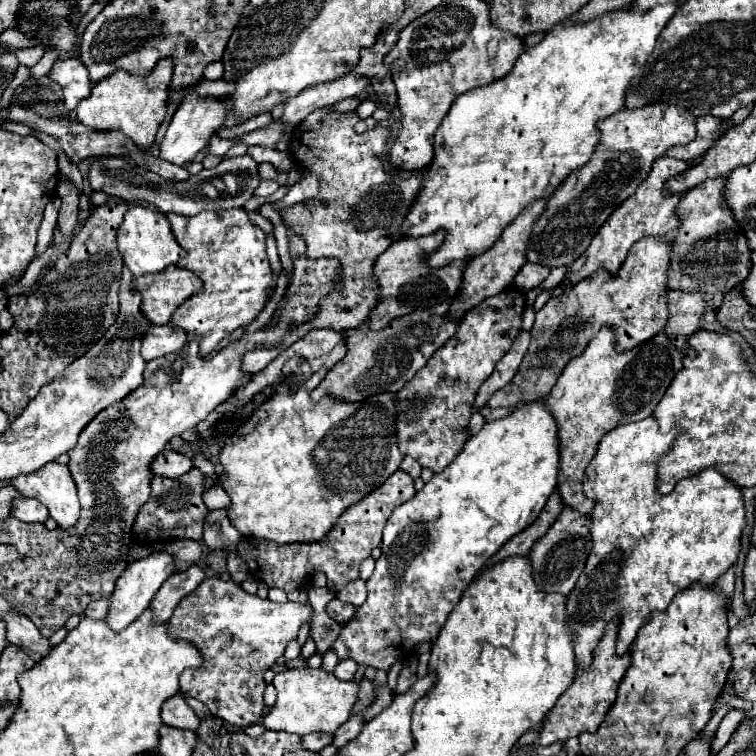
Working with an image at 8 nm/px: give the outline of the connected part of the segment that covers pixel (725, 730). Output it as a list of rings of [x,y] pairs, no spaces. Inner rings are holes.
[[[735,709],[735,711],[731,711],[731,713],[727,713],[725,717],[723,717],[723,721],[721,721],[721,725],[719,725],[719,729],[717,729],[717,735],[715,735],[715,741],[713,741],[713,755],[729,741],[729,737],[731,737],[731,733],[733,733],[733,729],[739,725],[739,721],[743,719],[743,713],[745,711],[739,711],[739,709]]]

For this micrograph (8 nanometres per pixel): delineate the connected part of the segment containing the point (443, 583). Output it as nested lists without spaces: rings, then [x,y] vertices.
[[[531,401],[517,407],[505,419],[495,419],[483,425],[483,429],[469,437],[463,453],[439,475],[433,475],[413,499],[393,511],[383,529],[381,557],[375,571],[367,581],[367,601],[357,609],[355,617],[343,625],[339,639],[333,643],[333,651],[339,659],[355,659],[359,665],[373,665],[389,671],[395,661],[421,641],[433,643],[449,613],[461,599],[463,589],[483,569],[485,561],[495,555],[507,539],[527,529],[531,521],[541,513],[547,497],[557,487],[559,475],[559,427],[555,417],[547,409],[547,401]]]

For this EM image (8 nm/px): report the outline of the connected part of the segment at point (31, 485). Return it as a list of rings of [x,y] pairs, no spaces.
[[[47,463],[31,475],[19,475],[13,479],[13,487],[25,497],[41,501],[61,529],[71,529],[77,523],[81,505],[77,499],[77,485],[67,465]]]

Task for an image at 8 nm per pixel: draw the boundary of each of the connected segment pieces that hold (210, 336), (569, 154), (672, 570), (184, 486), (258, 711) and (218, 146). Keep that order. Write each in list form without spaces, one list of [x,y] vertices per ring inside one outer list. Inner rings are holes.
[[[243,209],[203,211],[195,217],[169,213],[167,219],[175,239],[187,251],[177,265],[193,271],[205,283],[203,293],[195,293],[177,307],[171,325],[185,329],[189,335],[201,335],[199,353],[209,355],[221,339],[249,325],[269,299],[275,277],[265,253],[265,233],[249,221]]]
[[[679,1],[655,5],[655,7],[649,9],[649,11],[631,11],[631,9],[625,11],[625,9],[615,9],[615,11],[611,11],[611,13],[603,13],[601,17],[597,17],[597,19],[593,19],[593,21],[589,21],[589,23],[567,23],[567,21],[557,23],[551,31],[545,33],[545,37],[543,37],[541,43],[537,43],[535,47],[527,47],[527,49],[517,57],[513,69],[511,69],[505,77],[501,77],[501,79],[497,79],[497,81],[493,81],[493,83],[489,83],[489,85],[485,85],[485,87],[475,87],[475,89],[471,89],[471,91],[459,95],[459,97],[453,101],[453,105],[451,105],[447,117],[443,119],[443,123],[439,125],[439,129],[437,129],[437,133],[435,133],[435,143],[433,143],[433,147],[435,147],[435,157],[433,157],[433,163],[429,165],[429,171],[427,171],[427,175],[425,175],[427,179],[423,181],[423,195],[419,193],[419,197],[417,197],[417,201],[415,201],[415,205],[413,205],[413,209],[411,209],[411,213],[407,215],[407,221],[403,223],[403,235],[409,235],[409,237],[429,235],[429,233],[433,233],[433,231],[437,231],[437,229],[445,229],[445,231],[447,231],[447,239],[445,239],[443,245],[437,249],[437,253],[433,253],[433,255],[429,257],[429,265],[433,265],[433,267],[443,267],[443,265],[447,265],[447,263],[451,263],[451,261],[455,261],[455,259],[465,259],[465,257],[473,257],[473,255],[483,253],[485,249],[489,249],[489,247],[499,239],[499,235],[503,233],[503,229],[523,211],[525,205],[529,205],[533,199],[549,197],[549,195],[559,187],[559,183],[561,183],[571,171],[583,167],[583,165],[591,159],[591,155],[593,155],[593,151],[595,151],[595,145],[599,143],[597,121],[601,121],[601,119],[605,119],[605,117],[609,117],[609,115],[613,115],[613,113],[617,113],[617,111],[623,109],[623,97],[625,97],[627,85],[631,85],[631,81],[633,81],[633,79],[641,73],[641,69],[647,65],[647,59],[649,59],[649,55],[651,55],[653,49],[655,49],[655,43],[657,43],[659,33],[663,31],[663,27],[667,25],[667,21],[675,15],[675,7],[679,7]]]
[[[645,417],[643,421],[635,421],[629,425],[617,425],[601,437],[597,453],[585,469],[587,477],[583,481],[583,491],[595,501],[595,509],[591,513],[593,549],[581,573],[581,579],[567,595],[567,611],[571,617],[571,629],[575,633],[575,655],[581,669],[587,667],[593,659],[593,649],[603,635],[607,615],[609,619],[613,619],[617,613],[621,613],[617,653],[625,653],[641,625],[645,625],[651,617],[653,609],[665,611],[675,593],[695,581],[699,581],[701,585],[713,585],[717,577],[721,577],[737,561],[747,519],[741,489],[733,481],[725,479],[719,469],[709,467],[695,477],[679,481],[675,489],[667,495],[661,495],[657,491],[659,459],[671,451],[677,435],[679,429],[661,433],[655,417]]]
[[[195,467],[177,479],[155,475],[151,479],[151,497],[139,509],[137,519],[135,519],[133,531],[135,531],[137,541],[139,543],[153,543],[153,541],[167,541],[167,539],[199,541],[203,537],[203,523],[209,513],[207,505],[201,499],[205,493],[205,481],[207,481],[207,475]]]
[[[209,577],[205,579],[195,593],[187,595],[181,599],[177,609],[173,611],[169,619],[169,633],[179,637],[179,639],[189,639],[193,641],[203,657],[205,657],[205,669],[187,669],[181,677],[181,693],[191,695],[193,699],[199,699],[209,707],[209,711],[215,717],[221,717],[225,723],[233,727],[249,727],[253,723],[259,723],[263,715],[263,691],[267,687],[263,675],[265,671],[277,663],[277,659],[283,655],[285,647],[297,637],[301,625],[305,621],[311,621],[313,617],[313,607],[309,603],[297,603],[297,601],[287,601],[287,603],[273,603],[269,599],[261,599],[257,595],[247,593],[241,589],[241,585],[233,581],[223,581],[219,577]]]
[[[213,137],[211,139],[211,147],[209,147],[209,153],[213,155],[225,155],[227,149],[231,147],[231,139],[223,139],[223,137]]]

